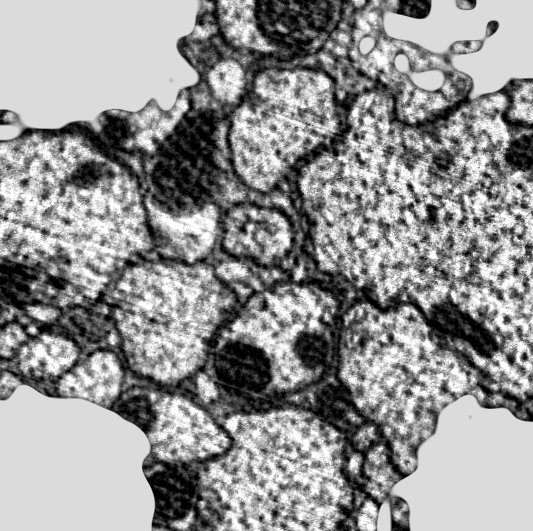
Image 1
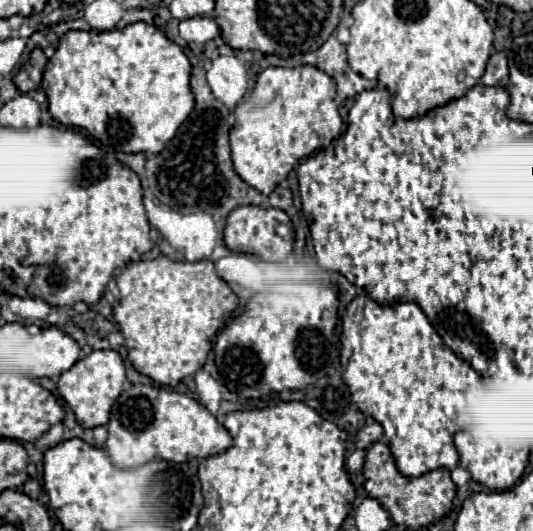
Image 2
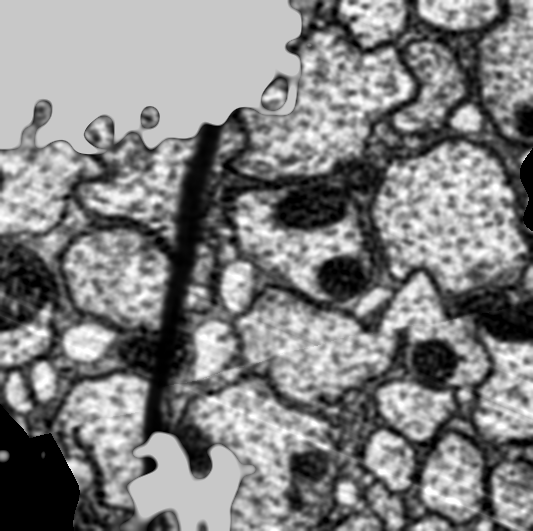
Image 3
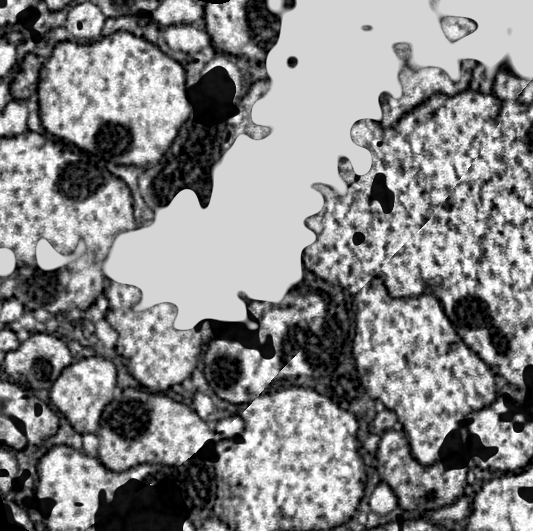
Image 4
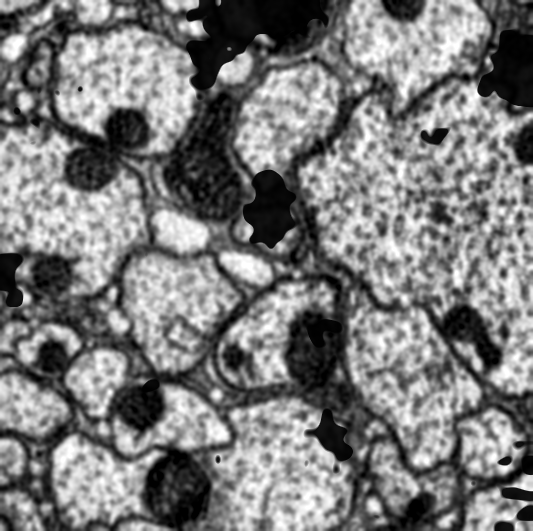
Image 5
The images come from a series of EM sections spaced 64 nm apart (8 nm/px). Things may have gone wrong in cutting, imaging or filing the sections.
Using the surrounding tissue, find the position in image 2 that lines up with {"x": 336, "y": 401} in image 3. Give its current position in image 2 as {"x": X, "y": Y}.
{"x": 114, "y": 312}

